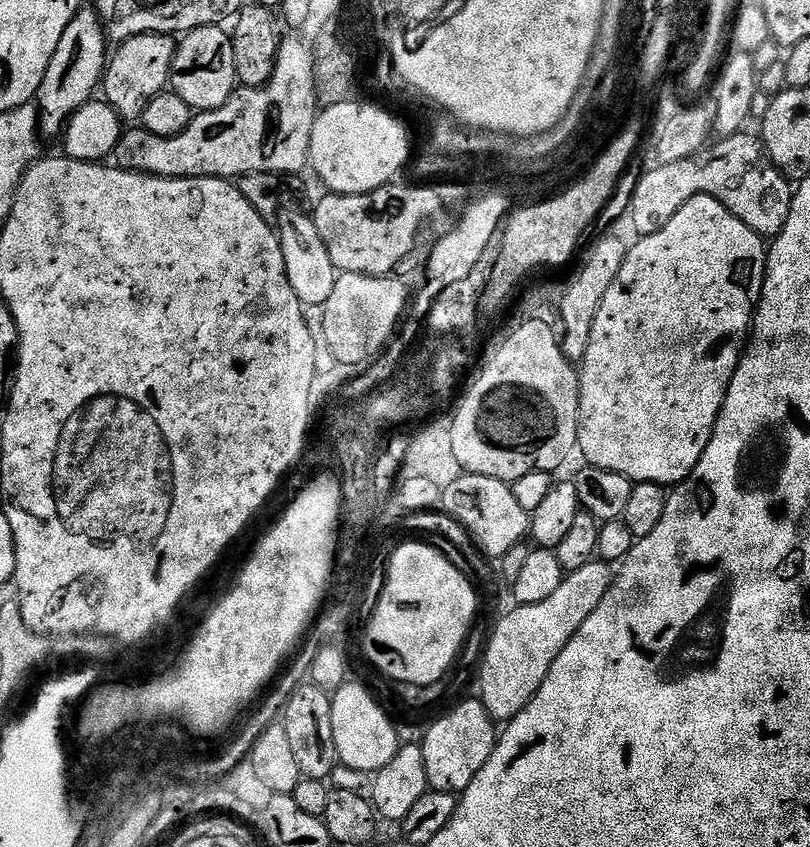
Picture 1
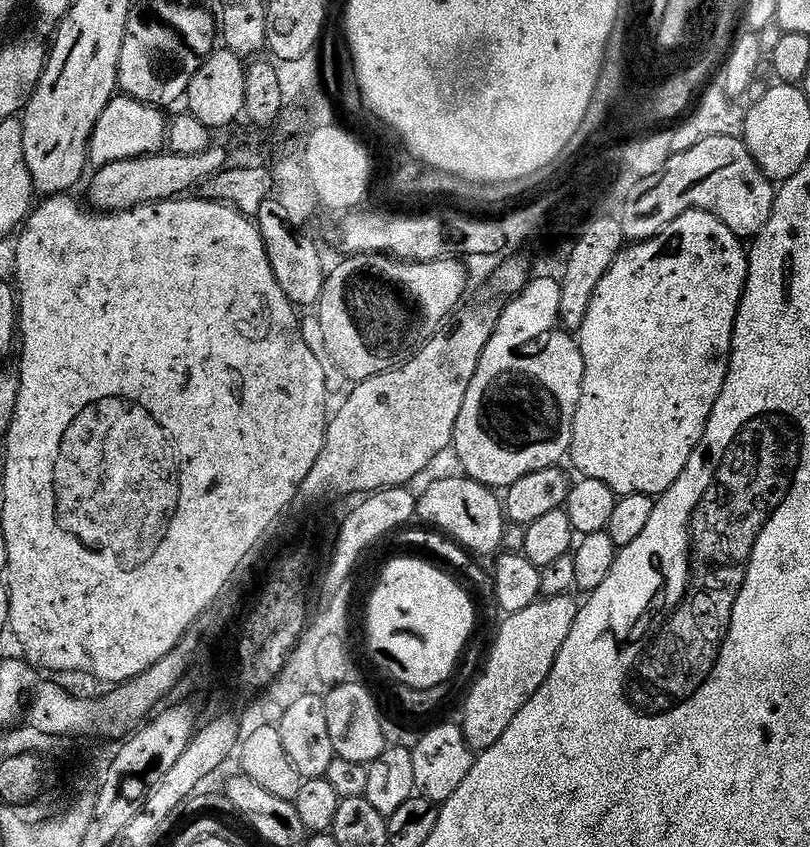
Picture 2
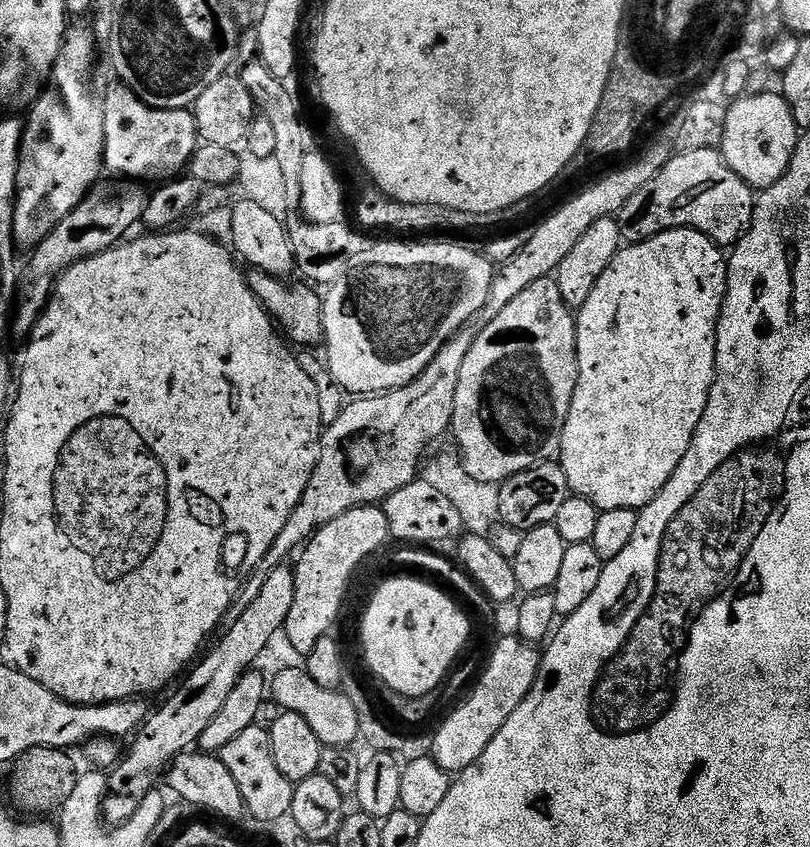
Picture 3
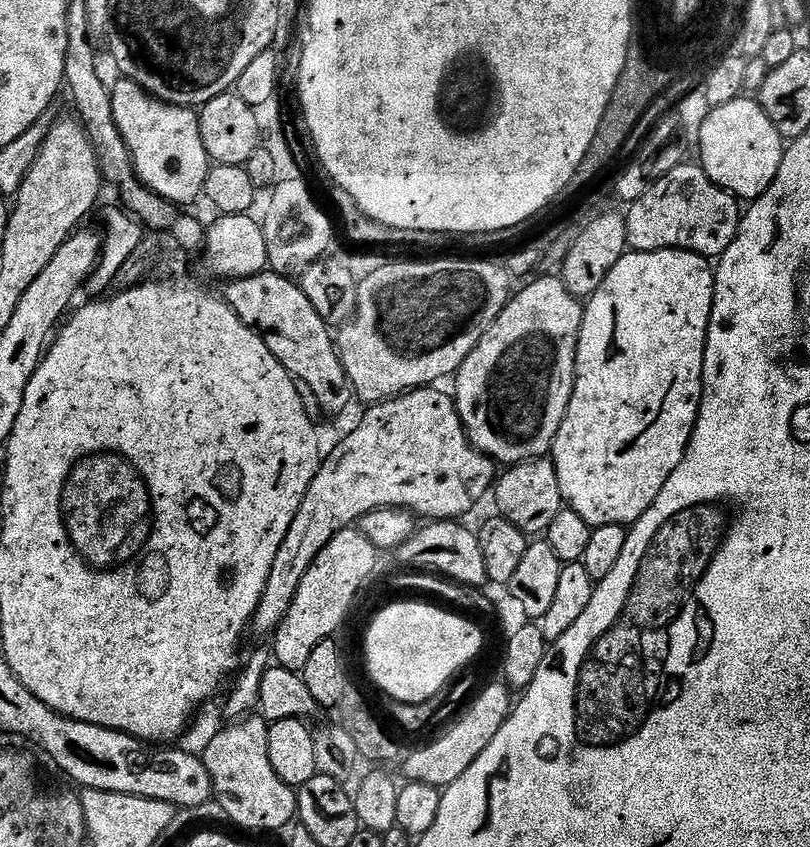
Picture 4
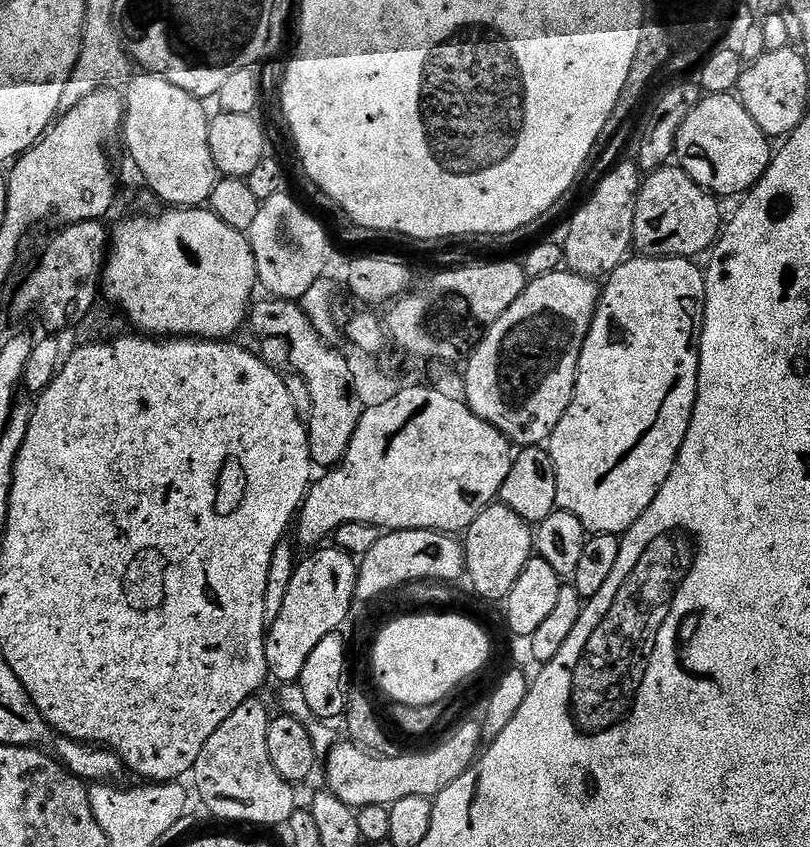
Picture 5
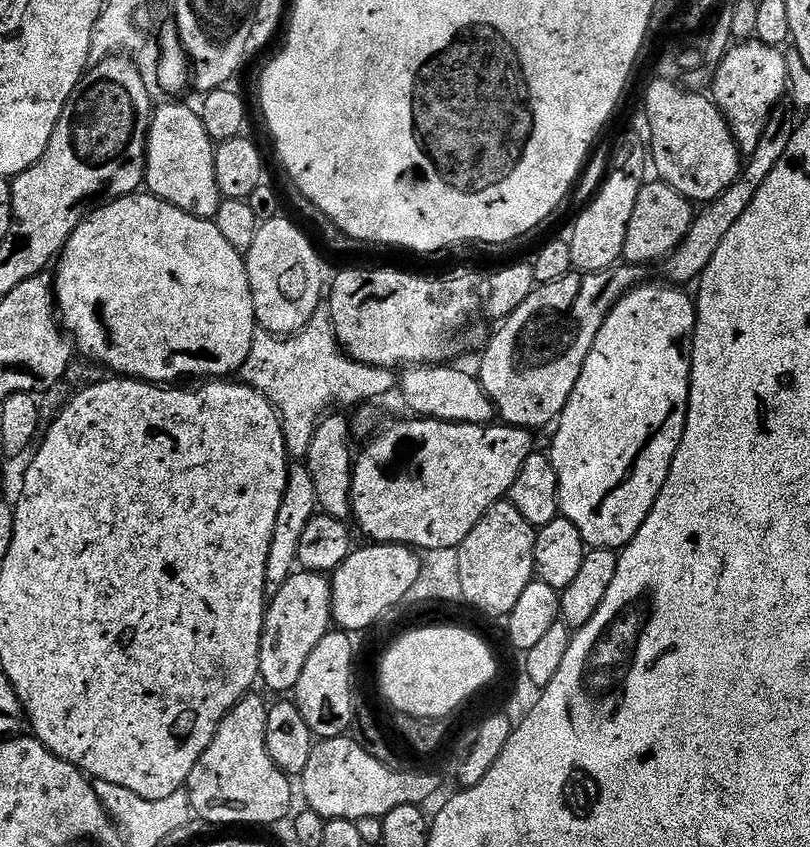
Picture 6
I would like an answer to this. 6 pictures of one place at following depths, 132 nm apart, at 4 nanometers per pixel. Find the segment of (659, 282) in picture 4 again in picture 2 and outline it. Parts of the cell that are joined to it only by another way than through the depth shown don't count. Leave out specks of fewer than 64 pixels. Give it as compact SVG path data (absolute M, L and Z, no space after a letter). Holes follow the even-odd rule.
M694 210L682 214L654 238L633 243L618 254L602 282L598 282L598 290L594 292L594 298L590 302L590 310L586 310L586 318L578 330L584 377L580 401L574 414L570 461L572 460L573 466L580 471L579 475L583 479L606 482L606 486L610 486L610 490L614 490L617 497L646 494L659 498L666 490L670 490L670 486L674 486L678 474L686 470L686 462L690 462L690 454L694 454L694 450L700 445L706 422L714 410L714 402L718 402L718 394L722 394L722 386L726 382L726 374L732 361L734 326L748 278L748 253L745 241L736 236L730 226L723 224L714 214Z

